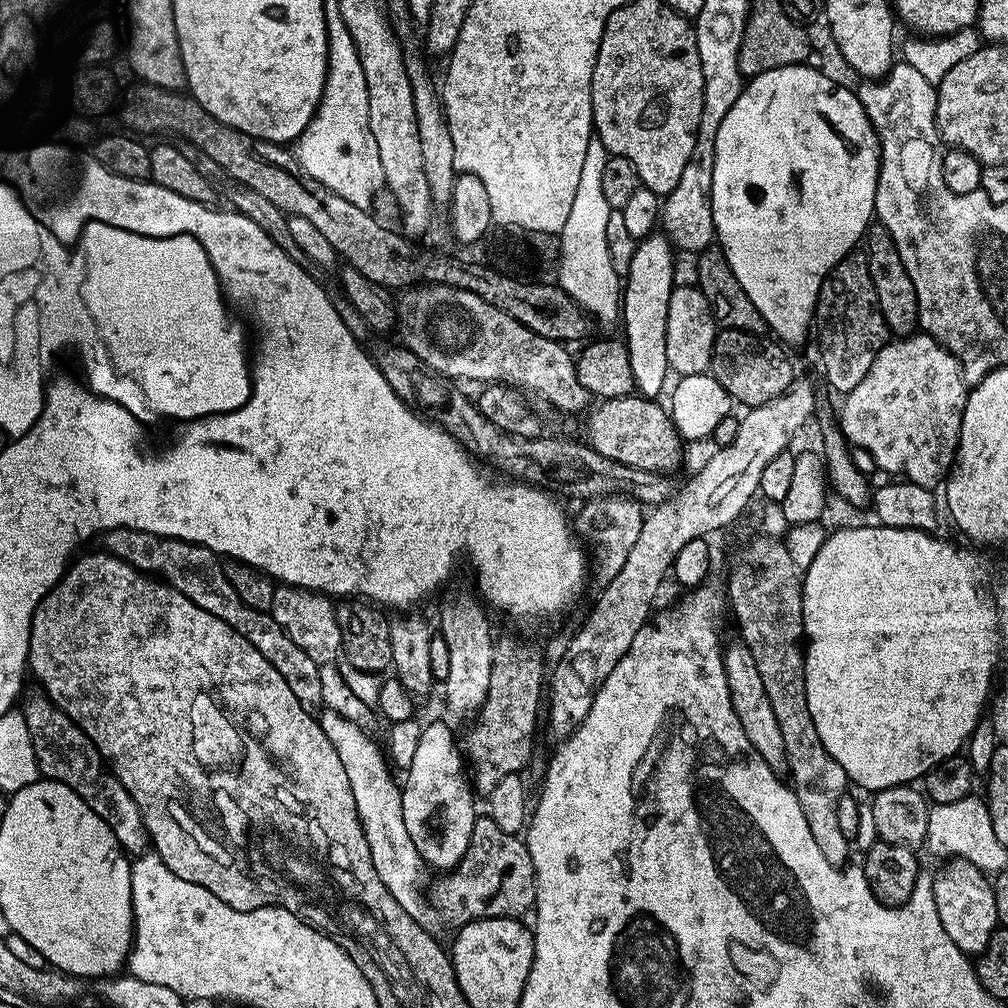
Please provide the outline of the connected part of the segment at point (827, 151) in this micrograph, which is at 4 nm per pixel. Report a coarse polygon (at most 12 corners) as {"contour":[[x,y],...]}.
{"contour":[[807,63],[714,142],[715,239],[777,341],[865,239],[880,144]]}

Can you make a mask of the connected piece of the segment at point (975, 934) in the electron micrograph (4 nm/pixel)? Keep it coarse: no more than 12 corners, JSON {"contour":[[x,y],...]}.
{"contour":[[968,860],[932,881],[942,930],[979,954],[998,927],[995,890]]}

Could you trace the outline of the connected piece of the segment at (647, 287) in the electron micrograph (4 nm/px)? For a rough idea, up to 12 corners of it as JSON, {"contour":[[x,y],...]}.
{"contour":[[636,245],[621,295],[622,338],[637,389],[670,369],[666,318],[674,245]]}

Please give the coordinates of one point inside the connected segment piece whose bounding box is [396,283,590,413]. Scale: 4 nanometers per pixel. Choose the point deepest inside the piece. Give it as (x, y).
(454, 331)

